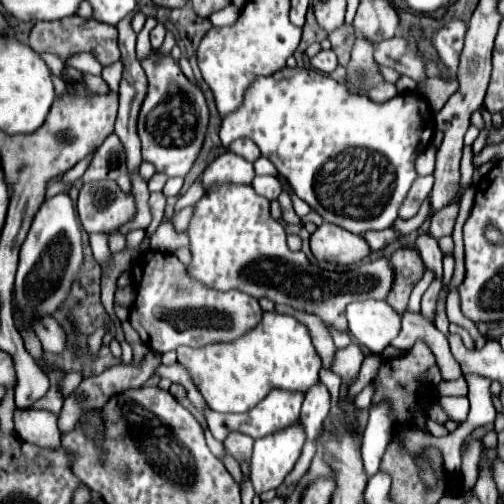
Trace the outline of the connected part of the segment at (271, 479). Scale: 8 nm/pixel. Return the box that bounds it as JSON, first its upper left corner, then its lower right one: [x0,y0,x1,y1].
[250,422,306,494]

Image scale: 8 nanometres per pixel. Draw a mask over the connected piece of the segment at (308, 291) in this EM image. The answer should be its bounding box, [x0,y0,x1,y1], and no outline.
[186,182,392,332]

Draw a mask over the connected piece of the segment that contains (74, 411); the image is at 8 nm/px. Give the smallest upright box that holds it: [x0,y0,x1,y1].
[58,350,162,432]

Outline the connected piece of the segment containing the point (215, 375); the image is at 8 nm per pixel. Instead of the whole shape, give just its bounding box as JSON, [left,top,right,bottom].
[176,312,320,413]

